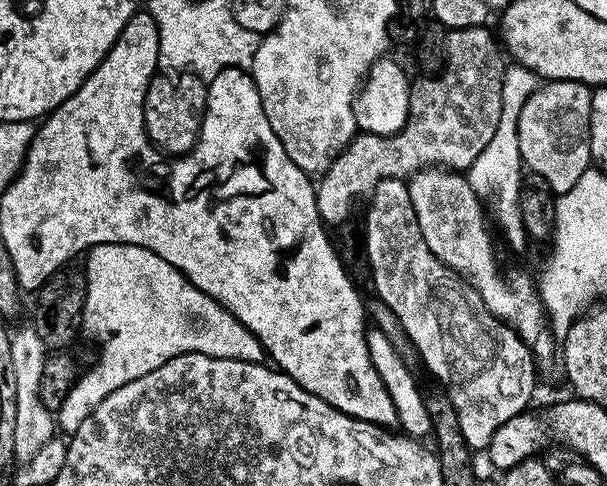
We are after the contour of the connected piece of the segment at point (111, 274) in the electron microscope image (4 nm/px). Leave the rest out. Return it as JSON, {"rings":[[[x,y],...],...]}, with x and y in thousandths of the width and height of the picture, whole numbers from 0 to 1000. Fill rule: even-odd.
{"rings":[[[163,502],[142,521],[142,535],[145,619],[203,617],[203,650],[138,632],[135,681],[157,700],[171,700],[157,751],[125,780],[97,837],[94,872],[110,893],[122,893],[163,829],[208,784],[239,778],[259,753],[306,724],[435,747],[437,726],[427,698],[356,617],[321,595],[272,531],[252,523],[252,514],[217,502]],[[181,675],[203,675],[203,691],[176,691]],[[222,691],[236,691],[236,708]]]}

